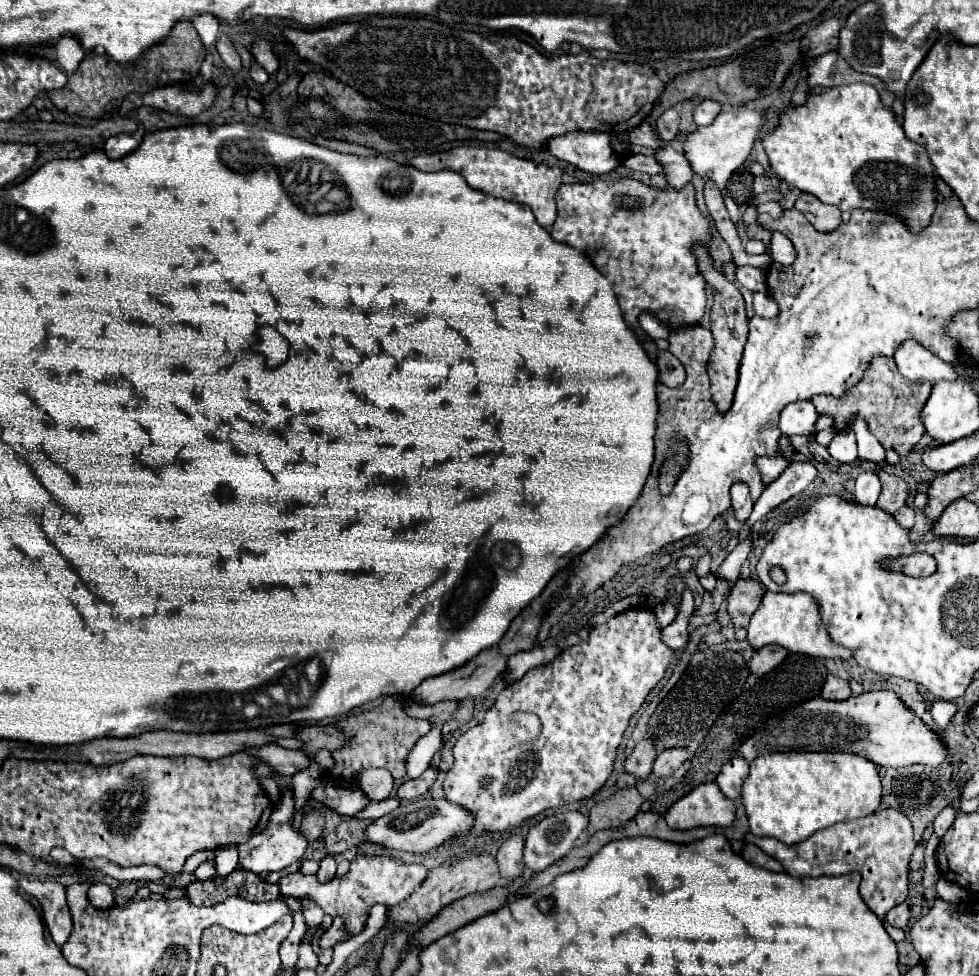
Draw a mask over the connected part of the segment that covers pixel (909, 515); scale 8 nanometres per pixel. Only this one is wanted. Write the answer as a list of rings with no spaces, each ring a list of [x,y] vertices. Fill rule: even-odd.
[[[901,507],[897,513],[893,513],[893,517],[905,527],[905,529],[911,529],[913,527],[913,521],[915,521],[915,509],[911,507]]]

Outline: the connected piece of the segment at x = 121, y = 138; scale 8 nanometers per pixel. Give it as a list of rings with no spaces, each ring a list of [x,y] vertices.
[[[137,129],[135,133],[117,133],[107,139],[105,153],[109,155],[109,159],[121,159],[133,149],[137,149],[139,143],[141,143],[141,129]]]

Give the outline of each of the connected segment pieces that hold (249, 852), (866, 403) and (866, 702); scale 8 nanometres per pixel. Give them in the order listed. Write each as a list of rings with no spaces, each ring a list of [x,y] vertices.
[[[283,785],[279,803],[275,805],[271,813],[269,827],[263,833],[253,835],[245,845],[239,845],[239,865],[245,871],[253,871],[257,875],[265,875],[271,871],[281,871],[289,867],[295,861],[301,861],[303,853],[307,849],[307,837],[295,827],[295,799],[293,799],[293,787]]]
[[[873,357],[869,369],[865,369],[861,381],[849,389],[849,392],[840,398],[826,395],[815,395],[811,401],[819,415],[833,417],[835,431],[849,431],[853,425],[853,417],[859,415],[867,421],[869,431],[877,437],[885,449],[895,449],[899,455],[907,455],[923,437],[925,427],[921,425],[921,409],[931,395],[931,383],[921,381],[905,381],[901,373],[897,373],[897,365],[893,357]]]
[[[873,691],[863,693],[859,697],[849,697],[845,701],[827,701],[823,697],[815,697],[785,715],[771,719],[765,727],[757,729],[741,747],[739,755],[747,761],[753,761],[757,755],[773,753],[773,751],[827,751],[827,753],[855,753],[879,767],[907,767],[907,765],[931,765],[939,767],[947,759],[947,745],[943,739],[929,729],[923,719],[919,719],[893,691]]]

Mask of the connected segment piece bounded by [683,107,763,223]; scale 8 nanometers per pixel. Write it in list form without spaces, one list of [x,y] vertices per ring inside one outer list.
[[[737,107],[729,113],[719,113],[719,117],[711,125],[697,127],[693,133],[685,135],[685,139],[683,139],[683,155],[689,161],[691,171],[697,173],[699,177],[703,177],[703,181],[713,181],[721,189],[727,211],[729,211],[729,215],[733,217],[735,223],[741,219],[739,205],[731,199],[725,185],[727,185],[727,179],[731,177],[731,173],[739,165],[743,165],[745,159],[749,157],[751,147],[755,143],[755,135],[761,129],[761,121],[763,121],[761,111],[753,111],[753,109],[747,109],[747,107]]]

